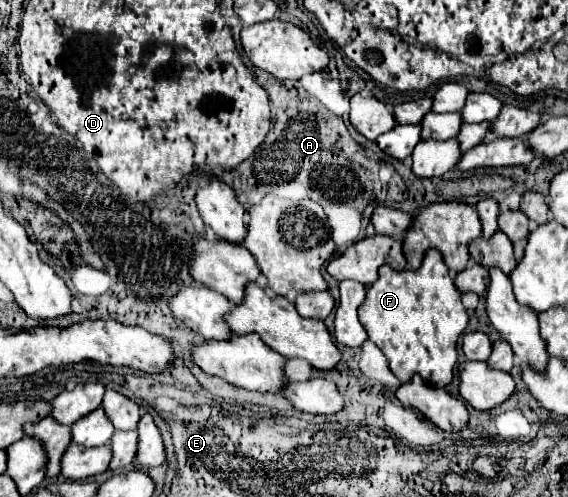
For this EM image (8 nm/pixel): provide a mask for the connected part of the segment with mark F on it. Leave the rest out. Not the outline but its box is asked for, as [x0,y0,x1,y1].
[360,250,468,386]

